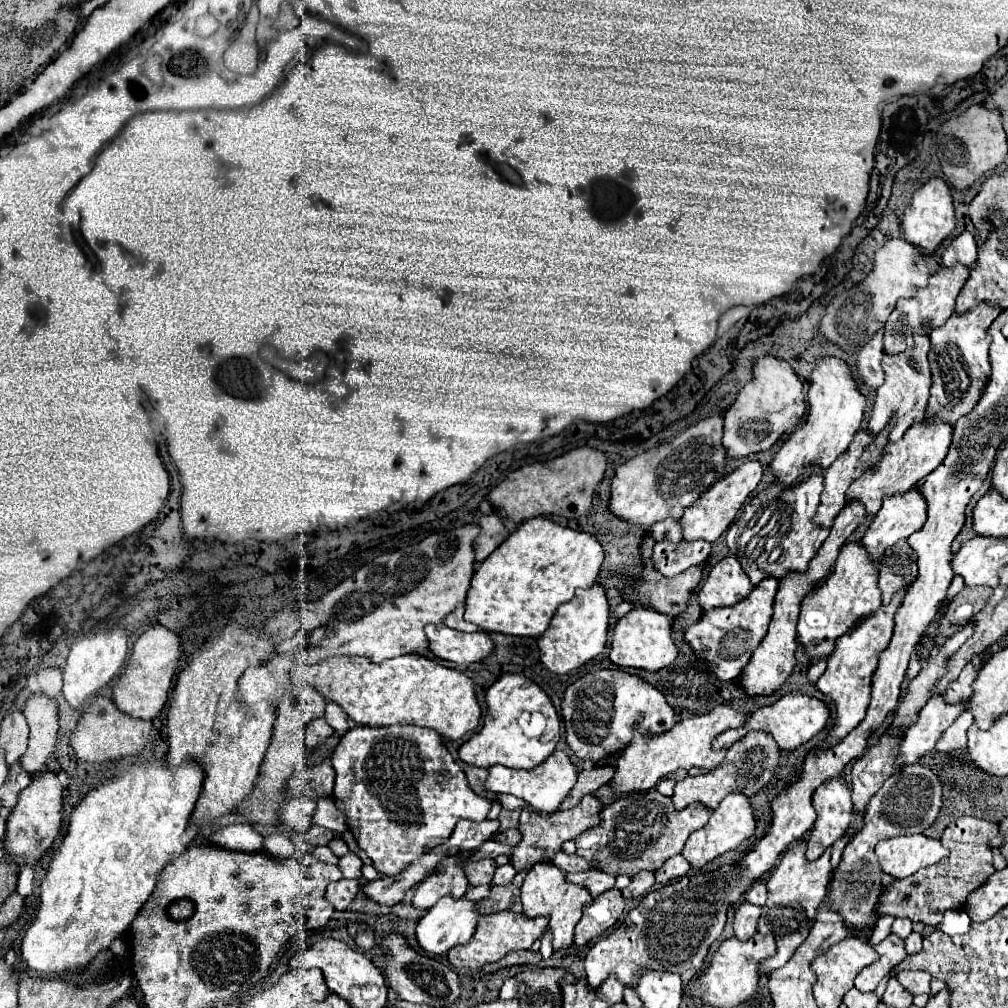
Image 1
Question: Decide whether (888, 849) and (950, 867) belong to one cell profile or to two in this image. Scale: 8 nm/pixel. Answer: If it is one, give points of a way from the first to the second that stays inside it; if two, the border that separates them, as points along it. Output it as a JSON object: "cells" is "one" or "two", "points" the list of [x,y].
{"cells":"two","points":[[909,876],[927,866],[943,861],[950,852],[946,846]]}

